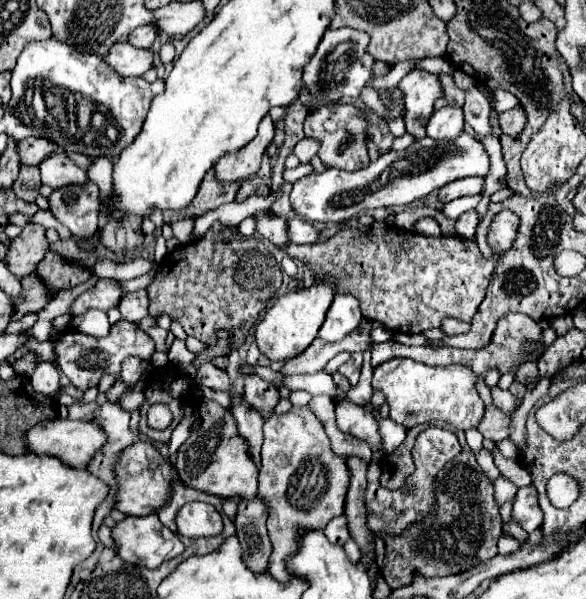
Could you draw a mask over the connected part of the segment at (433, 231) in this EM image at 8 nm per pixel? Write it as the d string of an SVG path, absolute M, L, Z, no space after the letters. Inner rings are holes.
M422 218L416 226L414 226L416 232L420 232L422 236L438 236L440 234L440 228L438 224L432 220L432 218Z

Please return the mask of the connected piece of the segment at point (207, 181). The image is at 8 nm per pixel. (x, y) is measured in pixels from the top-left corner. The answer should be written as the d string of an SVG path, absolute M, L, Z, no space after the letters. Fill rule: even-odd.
M210 168L208 174L204 176L194 200L184 210L166 210L164 222L172 224L172 222L182 220L182 218L202 216L208 210L222 206L224 202L232 202L236 198L238 190L240 190L240 182L220 182L214 174L214 168Z

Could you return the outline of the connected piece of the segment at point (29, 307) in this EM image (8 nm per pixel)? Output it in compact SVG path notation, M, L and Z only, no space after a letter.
M36 272L24 276L20 280L20 284L24 288L22 290L24 300L16 298L16 316L14 316L14 320L18 320L22 314L42 310L54 298L52 292L48 290L48 284L44 284L44 280L40 280L40 276L36 276Z

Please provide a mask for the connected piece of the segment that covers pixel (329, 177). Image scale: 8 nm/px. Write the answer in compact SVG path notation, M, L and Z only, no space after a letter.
M462 130L456 140L438 142L426 136L416 140L406 150L400 152L390 150L358 172L344 172L344 170L313 172L294 182L290 200L292 200L292 208L304 220L344 222L372 208L408 206L410 202L428 196L432 190L450 184L452 180L460 180L466 176L486 176L488 168L490 168L490 156L484 150L482 142L476 136Z

